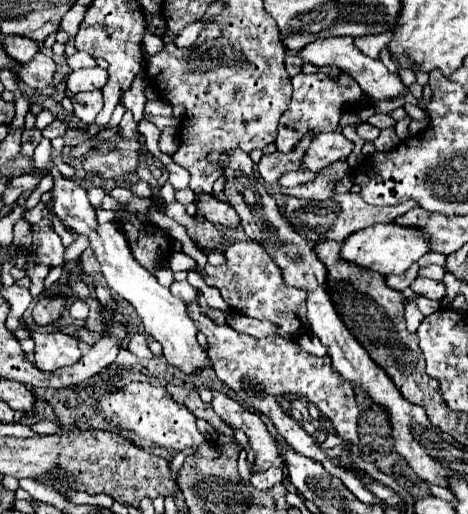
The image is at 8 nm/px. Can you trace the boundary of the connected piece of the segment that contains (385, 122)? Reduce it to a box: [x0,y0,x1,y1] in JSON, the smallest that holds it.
[369,114,395,130]

